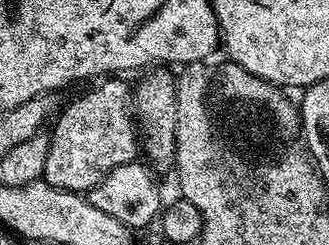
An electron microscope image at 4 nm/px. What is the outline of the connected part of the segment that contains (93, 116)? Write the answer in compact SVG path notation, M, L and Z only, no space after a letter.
M109 76L98 81L94 90L79 95L66 110L64 107L56 115L53 130L51 126L48 131L44 182L57 190L88 192L115 168L138 161L139 140L133 121L131 86L121 80L120 77Z

